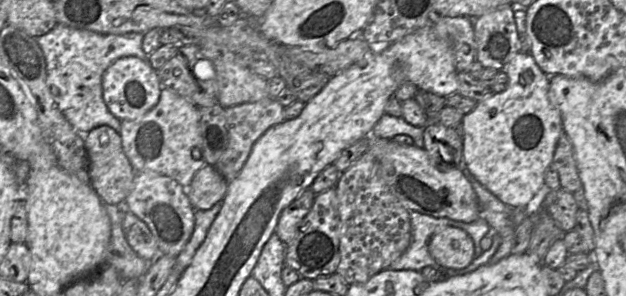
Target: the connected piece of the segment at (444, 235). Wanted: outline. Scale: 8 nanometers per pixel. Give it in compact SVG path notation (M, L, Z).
M446 227L436 232L431 237L428 248L436 262L446 268L466 268L475 258L471 236L457 227Z

